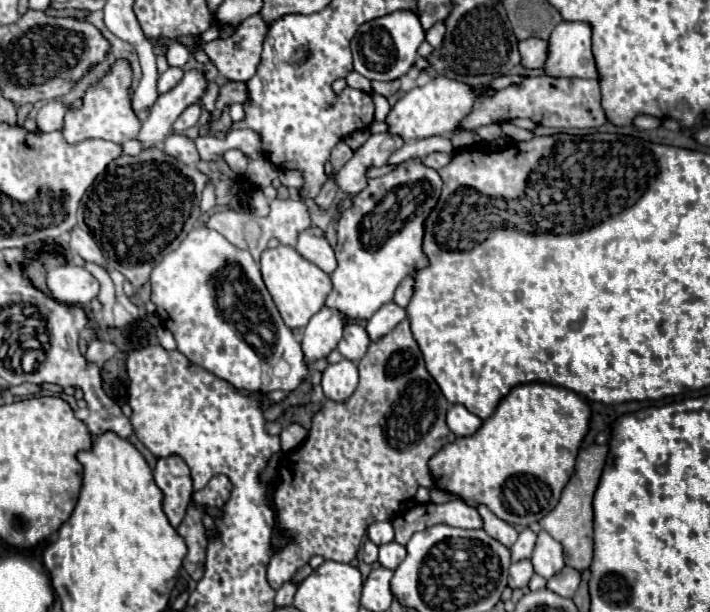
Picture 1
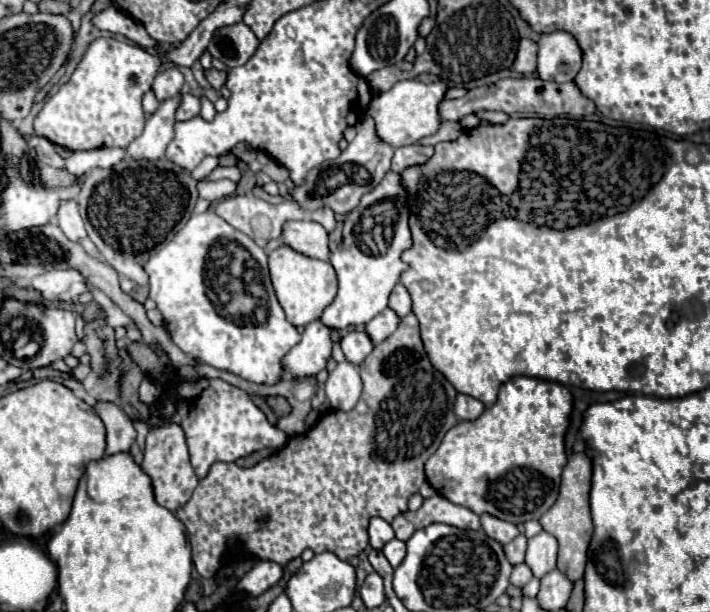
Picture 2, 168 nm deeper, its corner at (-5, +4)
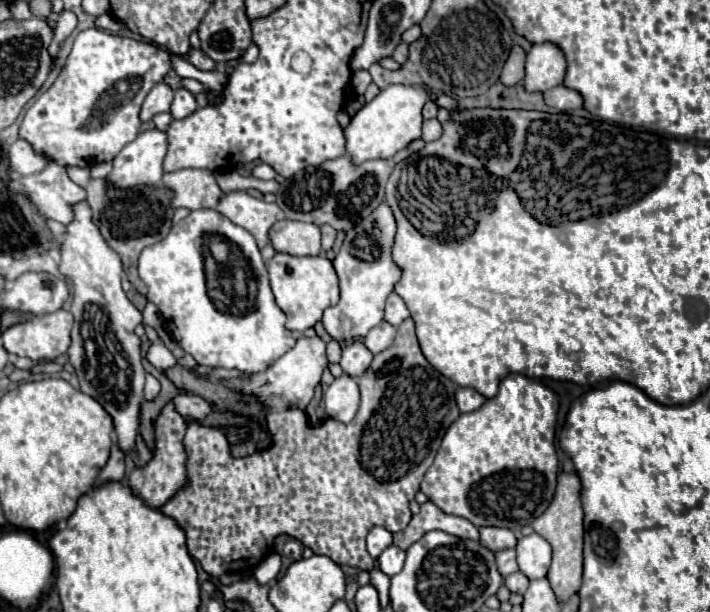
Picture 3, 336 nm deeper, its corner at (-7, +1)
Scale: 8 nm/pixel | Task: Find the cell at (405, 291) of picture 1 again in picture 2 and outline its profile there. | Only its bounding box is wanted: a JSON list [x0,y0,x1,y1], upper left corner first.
[388,283,412,317]

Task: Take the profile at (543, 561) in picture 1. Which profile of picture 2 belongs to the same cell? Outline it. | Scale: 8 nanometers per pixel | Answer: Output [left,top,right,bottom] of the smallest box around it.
[526,531,558,577]

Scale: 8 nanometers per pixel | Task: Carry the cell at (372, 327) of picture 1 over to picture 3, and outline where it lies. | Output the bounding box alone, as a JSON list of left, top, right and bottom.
[364,322,396,354]

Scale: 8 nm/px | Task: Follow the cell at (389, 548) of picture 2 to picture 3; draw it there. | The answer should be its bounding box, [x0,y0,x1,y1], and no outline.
[378,546,406,576]

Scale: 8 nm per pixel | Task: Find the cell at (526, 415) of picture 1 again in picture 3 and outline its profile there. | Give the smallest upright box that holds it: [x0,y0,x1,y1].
[422,374,558,528]

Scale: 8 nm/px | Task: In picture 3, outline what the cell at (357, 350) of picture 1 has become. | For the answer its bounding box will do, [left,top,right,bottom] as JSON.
[340,342,374,378]

